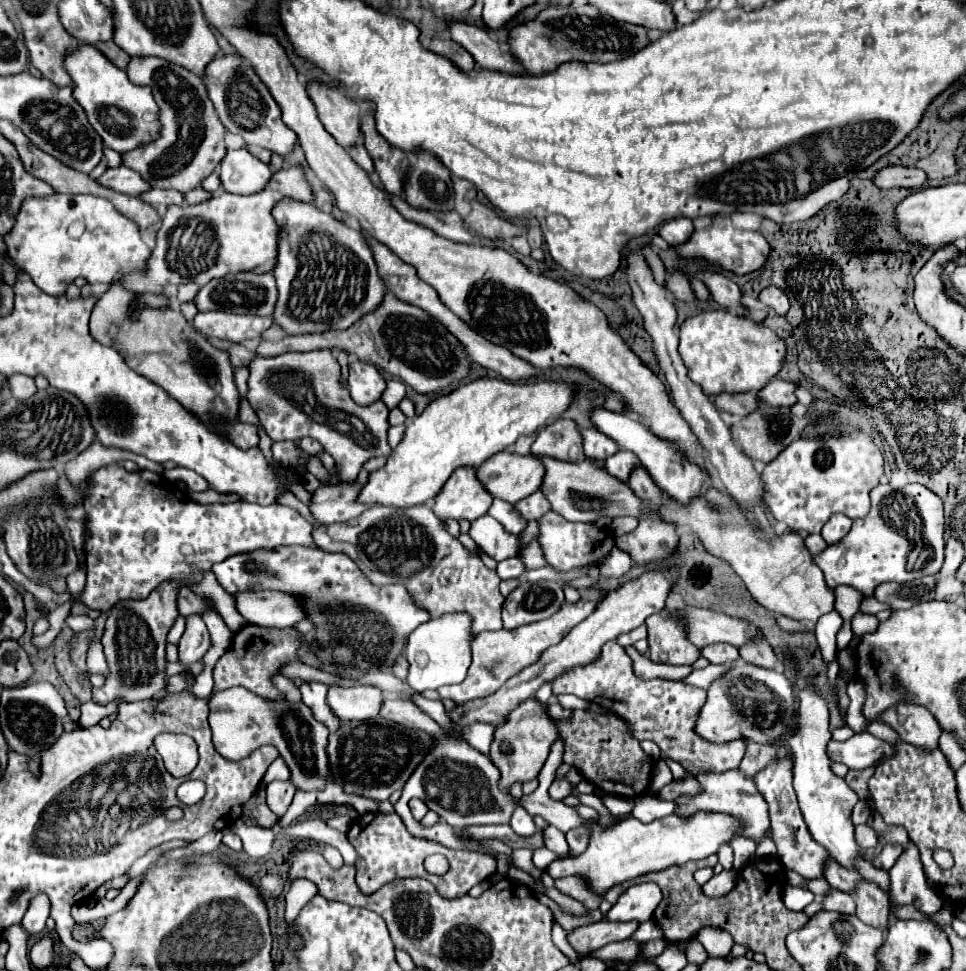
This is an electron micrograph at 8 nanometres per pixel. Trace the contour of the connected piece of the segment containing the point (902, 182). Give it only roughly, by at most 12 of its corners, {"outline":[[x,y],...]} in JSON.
{"outline":[[889,166],[874,183],[882,189],[916,189],[926,183],[926,171],[915,166]]}

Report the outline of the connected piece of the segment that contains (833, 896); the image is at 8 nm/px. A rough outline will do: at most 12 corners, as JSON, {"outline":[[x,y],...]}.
{"outline":[[832,889],[824,897],[824,909],[854,915],[852,895]]}

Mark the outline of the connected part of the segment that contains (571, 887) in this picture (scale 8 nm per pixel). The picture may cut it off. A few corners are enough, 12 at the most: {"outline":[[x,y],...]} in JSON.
{"outline":[[556,879],[556,889],[582,901],[588,909],[600,899],[584,887],[584,879]]}

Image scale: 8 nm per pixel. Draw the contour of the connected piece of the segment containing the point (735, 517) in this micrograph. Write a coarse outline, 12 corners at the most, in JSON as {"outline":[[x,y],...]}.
{"outline":[[724,491],[660,515],[768,611],[816,623],[834,609],[804,539],[766,537]]}

